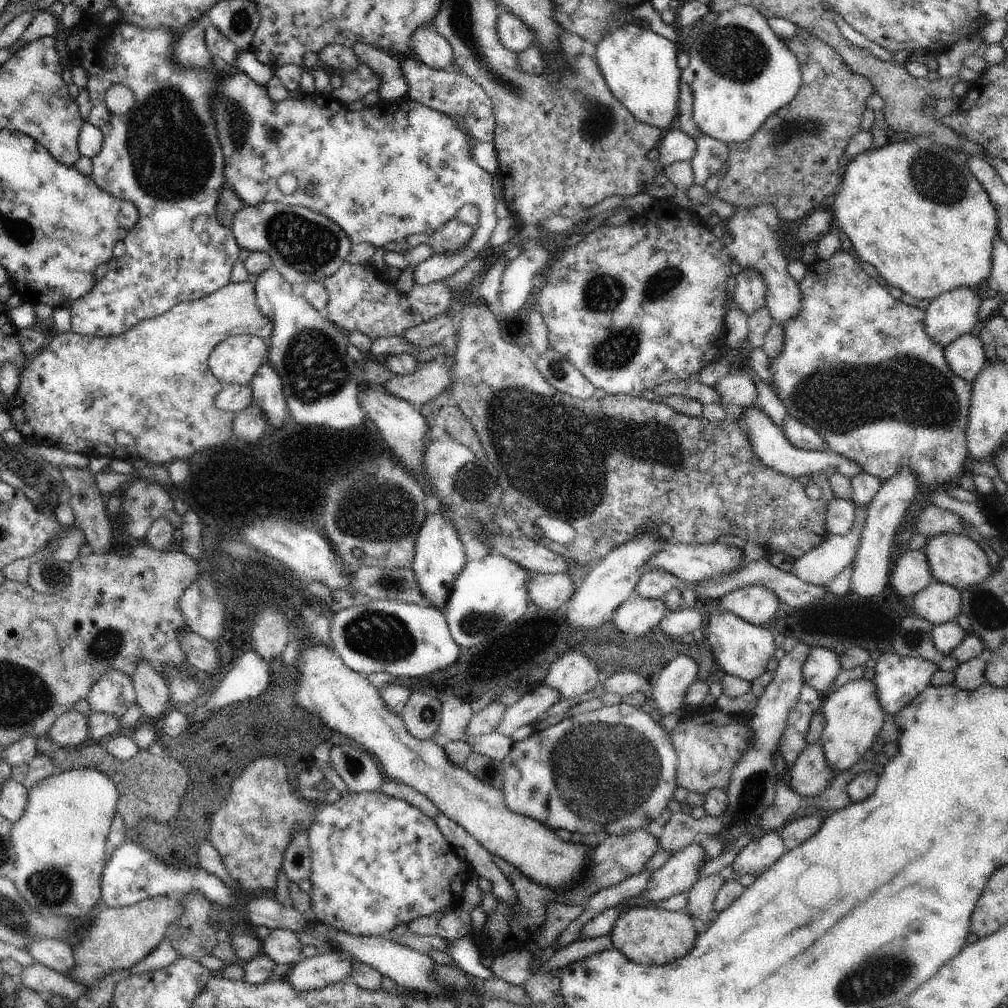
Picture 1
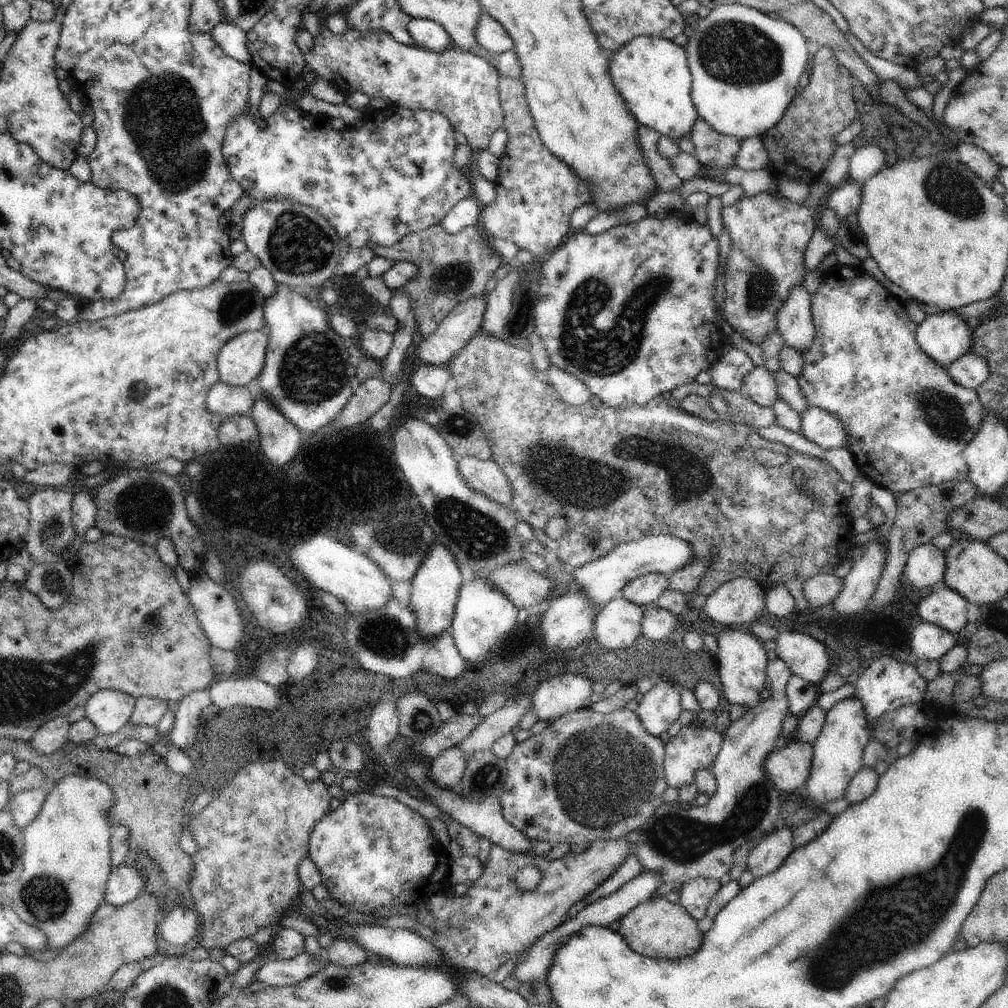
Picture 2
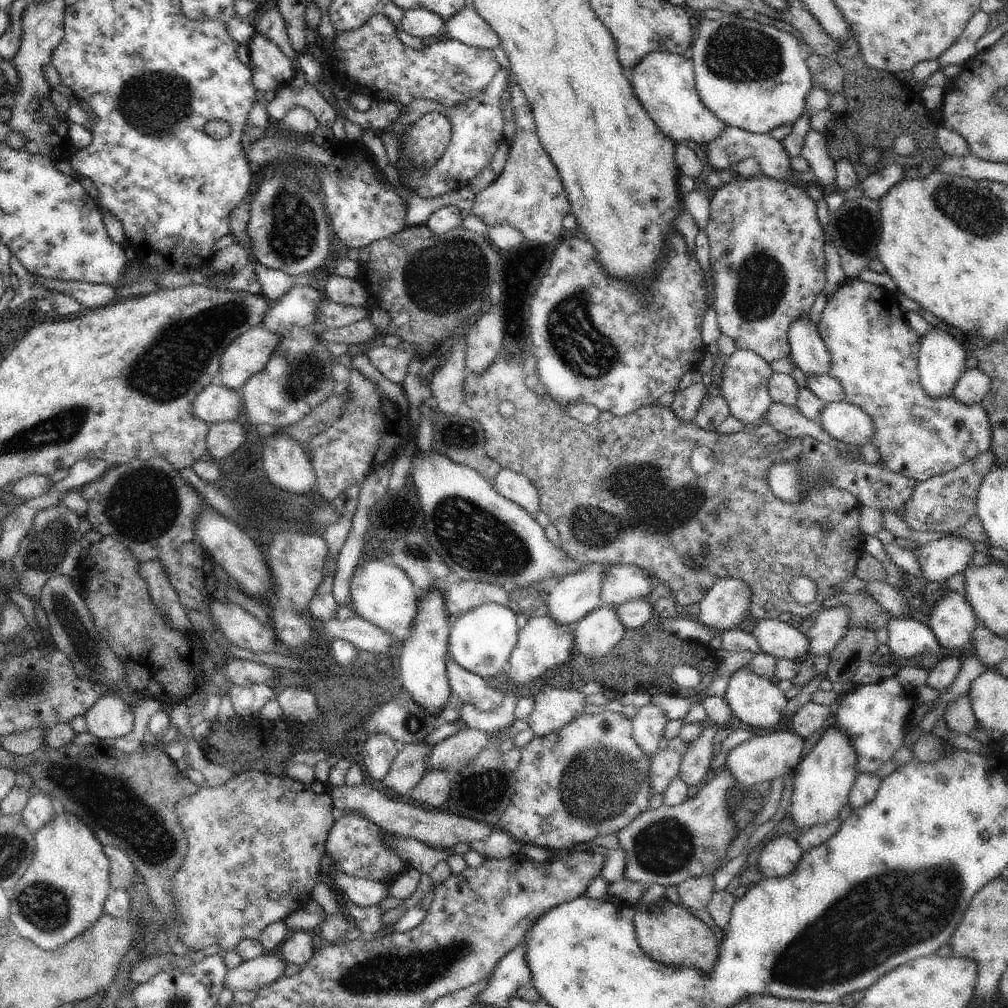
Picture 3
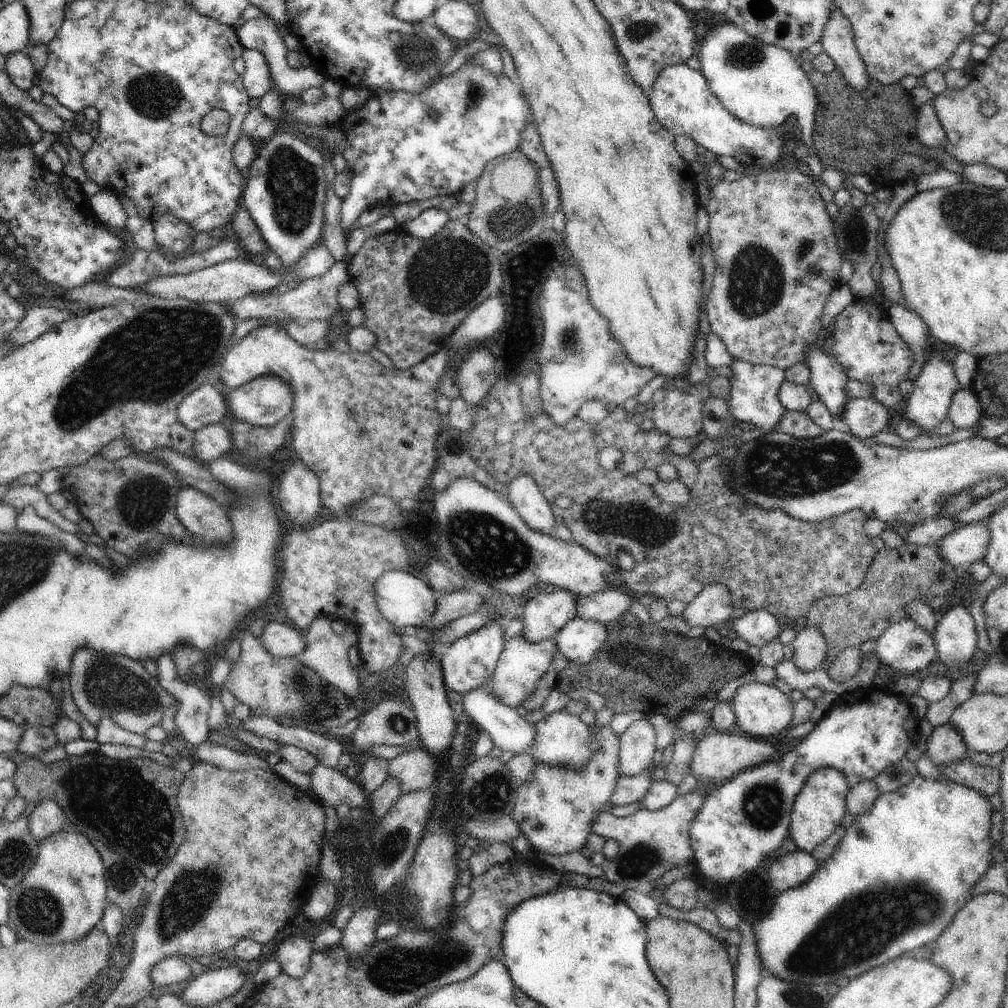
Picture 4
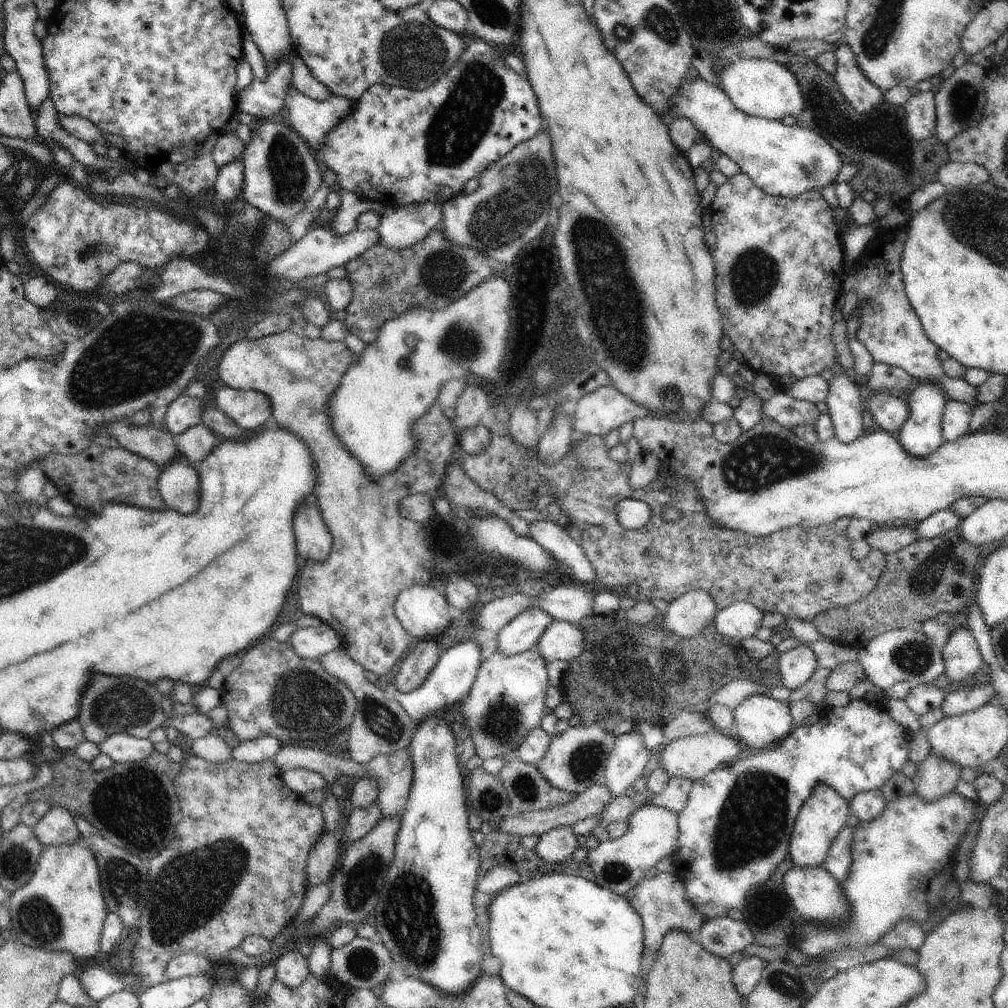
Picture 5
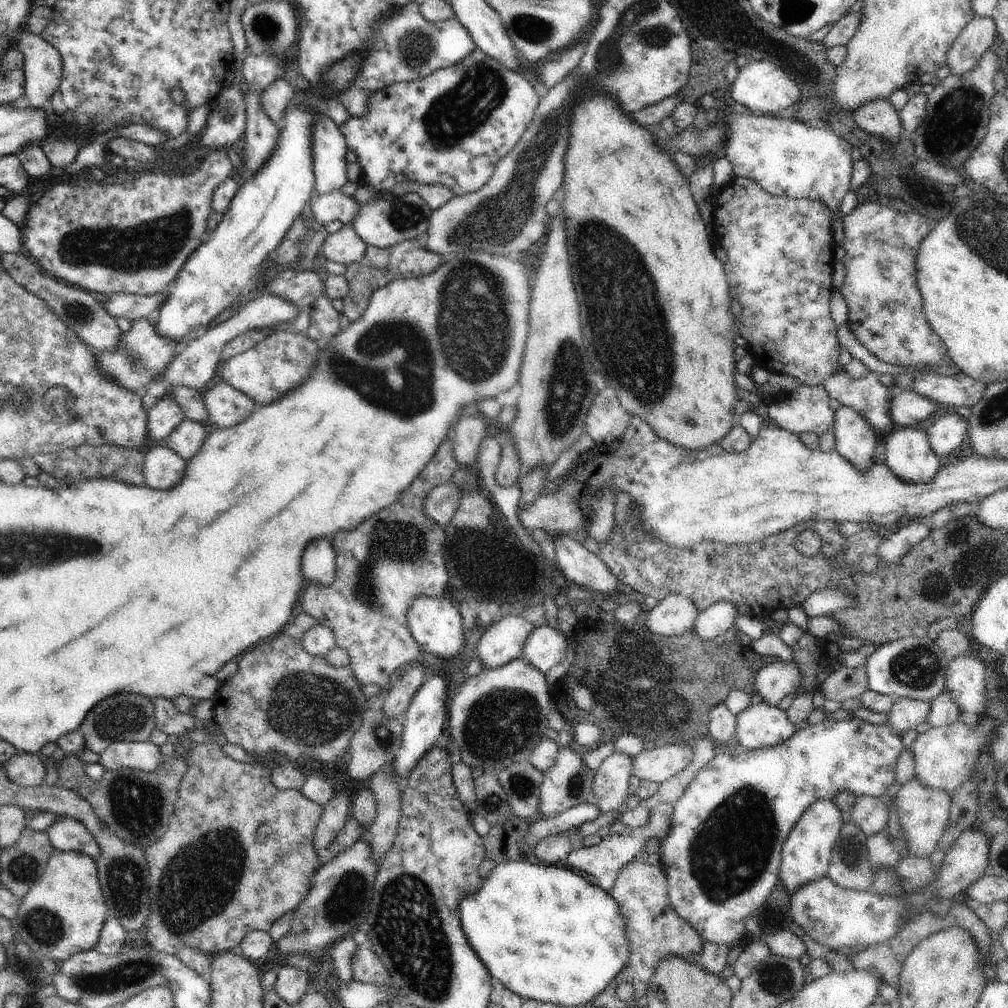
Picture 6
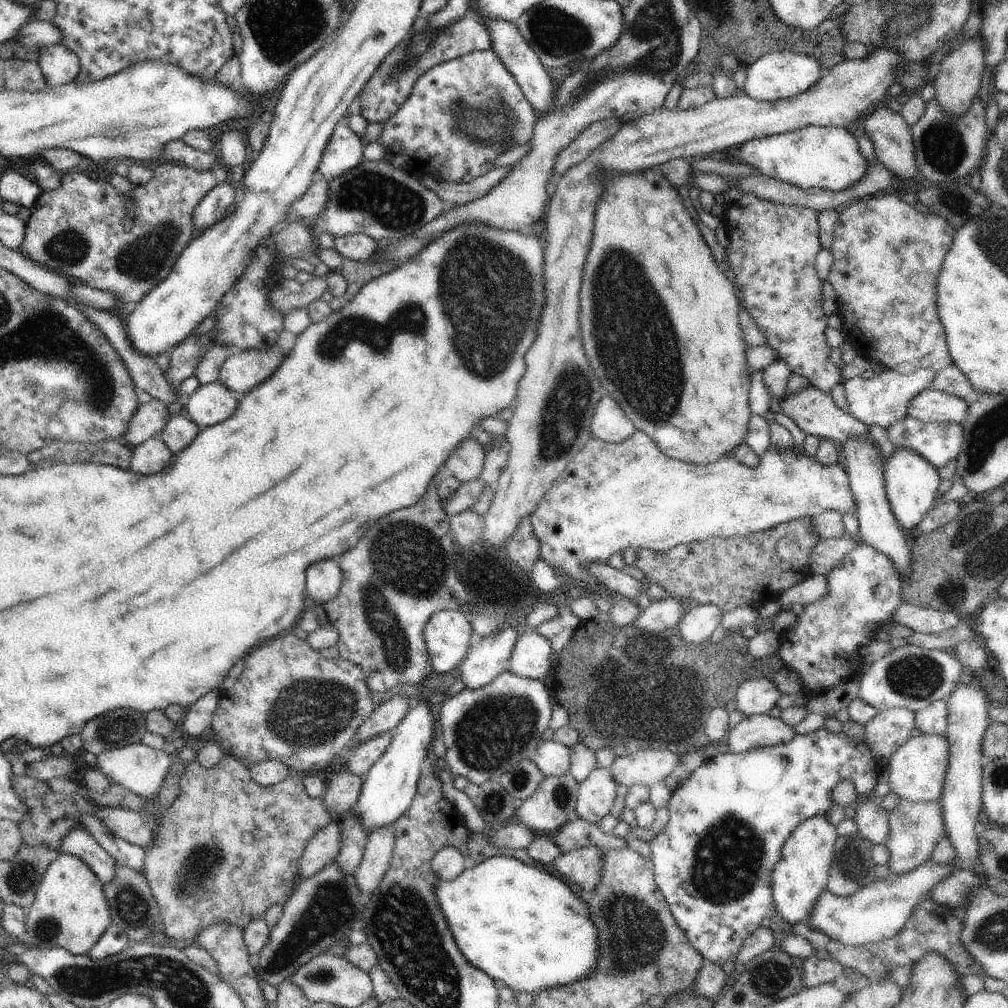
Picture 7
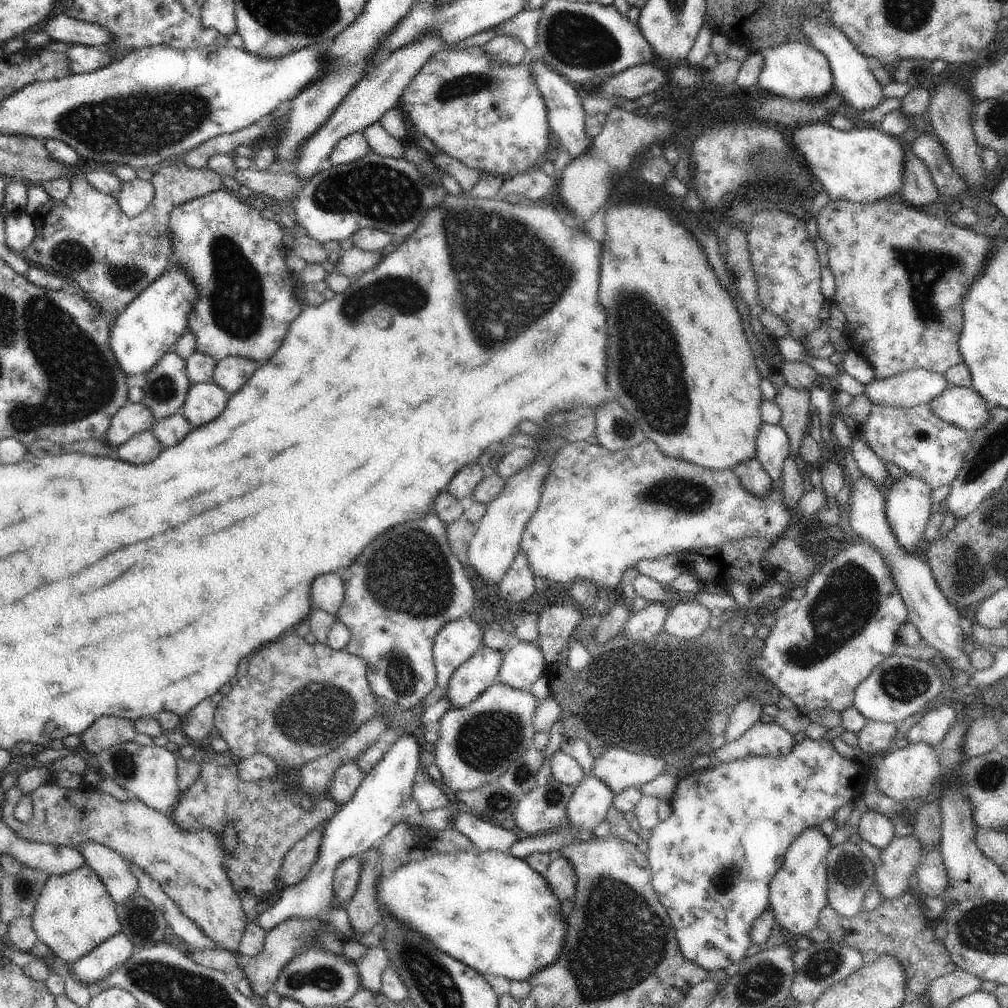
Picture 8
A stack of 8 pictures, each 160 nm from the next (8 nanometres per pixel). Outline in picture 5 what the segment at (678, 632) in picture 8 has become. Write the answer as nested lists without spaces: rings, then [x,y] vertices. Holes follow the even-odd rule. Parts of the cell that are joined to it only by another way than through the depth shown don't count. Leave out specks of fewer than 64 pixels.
[[[748,601],[733,602],[720,609],[714,617],[714,626],[721,639],[729,640],[755,636],[762,628],[764,612]]]

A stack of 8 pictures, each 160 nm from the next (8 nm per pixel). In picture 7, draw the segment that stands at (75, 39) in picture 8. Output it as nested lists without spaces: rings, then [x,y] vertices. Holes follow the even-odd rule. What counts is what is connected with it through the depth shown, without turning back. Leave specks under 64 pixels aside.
[[[35,17],[20,28],[20,32],[10,41],[10,45],[19,41],[26,48],[42,49],[46,46],[62,45],[62,30],[52,22],[44,22]]]

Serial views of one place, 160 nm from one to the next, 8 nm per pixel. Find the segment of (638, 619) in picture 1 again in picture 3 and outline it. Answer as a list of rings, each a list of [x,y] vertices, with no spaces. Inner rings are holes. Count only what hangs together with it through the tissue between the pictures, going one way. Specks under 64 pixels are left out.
[[[601,604],[577,622],[575,644],[578,652],[602,658],[624,638],[627,627],[622,624],[616,606]]]

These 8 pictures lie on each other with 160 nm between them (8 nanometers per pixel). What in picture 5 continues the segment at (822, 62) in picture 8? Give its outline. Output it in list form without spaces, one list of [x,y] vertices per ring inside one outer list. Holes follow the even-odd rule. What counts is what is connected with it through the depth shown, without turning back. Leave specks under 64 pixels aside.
[[[738,59],[719,74],[721,89],[730,97],[733,105],[746,114],[780,121],[784,116],[800,118],[805,111],[805,98],[799,80],[788,70],[781,59]]]

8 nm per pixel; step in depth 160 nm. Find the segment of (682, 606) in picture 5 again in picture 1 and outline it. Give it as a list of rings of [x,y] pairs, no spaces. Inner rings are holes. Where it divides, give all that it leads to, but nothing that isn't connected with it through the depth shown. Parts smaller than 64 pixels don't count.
[[[762,585],[744,586],[718,601],[719,610],[733,612],[748,622],[763,626],[769,626],[773,621],[781,603],[772,589]]]

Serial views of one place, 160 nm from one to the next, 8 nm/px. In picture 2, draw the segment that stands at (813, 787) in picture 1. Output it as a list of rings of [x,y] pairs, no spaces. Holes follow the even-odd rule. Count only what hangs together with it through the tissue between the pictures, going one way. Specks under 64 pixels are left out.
[[[790,740],[780,751],[775,750],[765,762],[771,784],[780,791],[791,792],[804,788],[811,775],[813,745]]]

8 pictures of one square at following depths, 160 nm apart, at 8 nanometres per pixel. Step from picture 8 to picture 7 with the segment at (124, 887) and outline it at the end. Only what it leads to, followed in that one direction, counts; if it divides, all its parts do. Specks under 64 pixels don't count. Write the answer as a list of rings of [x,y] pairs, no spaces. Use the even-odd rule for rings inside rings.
[[[83,827],[74,828],[64,836],[60,854],[72,854],[80,858],[105,885],[116,878],[116,858],[110,856],[102,846]]]

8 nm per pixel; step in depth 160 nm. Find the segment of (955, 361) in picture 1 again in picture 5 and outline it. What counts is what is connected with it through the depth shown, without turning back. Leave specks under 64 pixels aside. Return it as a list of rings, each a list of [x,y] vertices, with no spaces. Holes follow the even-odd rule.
[[[951,401],[945,406],[942,432],[945,441],[954,442],[969,433],[974,408],[962,401]]]

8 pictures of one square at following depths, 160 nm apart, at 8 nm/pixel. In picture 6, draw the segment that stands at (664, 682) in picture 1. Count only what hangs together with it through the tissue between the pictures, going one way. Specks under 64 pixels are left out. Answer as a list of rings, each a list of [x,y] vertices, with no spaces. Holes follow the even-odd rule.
[[[610,754],[594,774],[592,786],[590,786],[589,802],[596,804],[601,813],[606,813],[617,809],[628,797],[628,782],[632,777],[632,757],[628,754]]]

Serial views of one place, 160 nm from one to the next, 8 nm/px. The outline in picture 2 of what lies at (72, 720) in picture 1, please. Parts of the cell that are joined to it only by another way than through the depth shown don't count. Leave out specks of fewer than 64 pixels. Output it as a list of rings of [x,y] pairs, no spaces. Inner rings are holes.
[[[67,717],[55,718],[43,724],[29,742],[38,754],[53,754],[69,745],[68,733],[71,726]]]

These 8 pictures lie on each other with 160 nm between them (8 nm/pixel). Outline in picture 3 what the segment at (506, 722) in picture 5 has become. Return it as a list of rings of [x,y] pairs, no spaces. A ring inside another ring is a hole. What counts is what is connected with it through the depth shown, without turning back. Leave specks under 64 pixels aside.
[[[546,612],[530,617],[525,627],[519,629],[516,646],[513,648],[505,668],[510,683],[526,684],[533,678],[544,674],[545,670],[566,662],[574,651],[576,627],[577,623],[557,624],[556,620]]]

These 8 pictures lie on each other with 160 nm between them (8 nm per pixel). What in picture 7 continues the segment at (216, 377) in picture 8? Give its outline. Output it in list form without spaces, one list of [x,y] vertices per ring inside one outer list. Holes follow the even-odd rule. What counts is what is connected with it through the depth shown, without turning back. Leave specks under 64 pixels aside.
[[[277,343],[266,350],[236,351],[222,364],[216,382],[224,384],[229,391],[248,394],[276,372],[284,362],[284,356],[286,352],[282,352]]]

